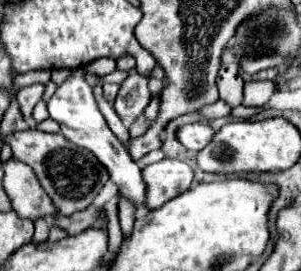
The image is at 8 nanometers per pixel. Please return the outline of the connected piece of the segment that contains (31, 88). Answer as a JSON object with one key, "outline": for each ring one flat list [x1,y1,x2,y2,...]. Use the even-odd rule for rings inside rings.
{"outline":[[34,83,34,85,28,85,28,87,22,87,18,91,18,103,20,103,20,109,26,117,32,115,32,109,34,105,42,99,42,95,45,89,45,85,40,83]]}

